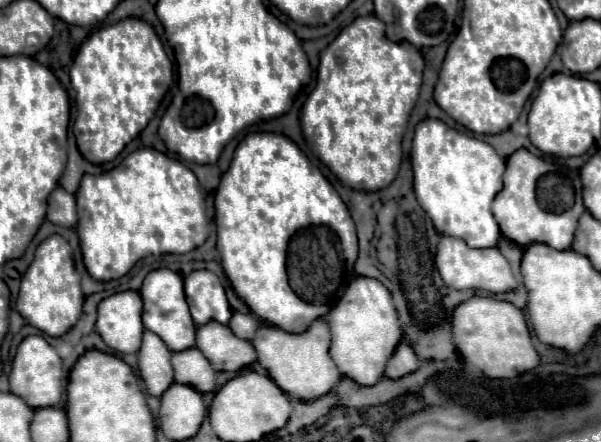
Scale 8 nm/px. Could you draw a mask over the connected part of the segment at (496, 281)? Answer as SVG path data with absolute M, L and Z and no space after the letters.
M440 237L438 253L436 253L436 267L444 279L444 283L450 289L466 291L466 289L480 289L488 293L506 293L516 289L516 279L510 271L510 263L504 259L504 255L498 251L498 247L490 249L472 249L462 239L456 237Z

